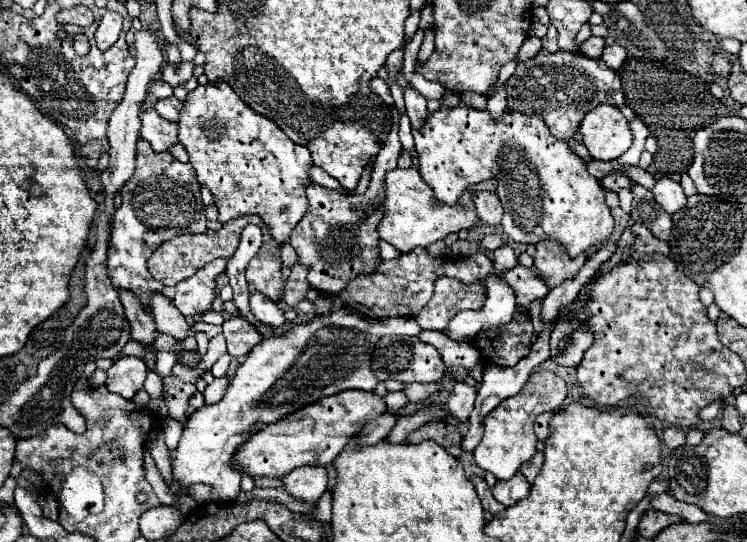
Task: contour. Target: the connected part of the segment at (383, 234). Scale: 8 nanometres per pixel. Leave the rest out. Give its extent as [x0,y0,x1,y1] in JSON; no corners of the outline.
[376,166,478,254]

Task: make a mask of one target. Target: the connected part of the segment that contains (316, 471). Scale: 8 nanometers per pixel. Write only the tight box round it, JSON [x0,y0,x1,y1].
[282,466,328,504]

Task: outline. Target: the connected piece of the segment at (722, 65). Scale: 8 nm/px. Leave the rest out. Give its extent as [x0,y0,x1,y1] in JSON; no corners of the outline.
[712,52,730,78]

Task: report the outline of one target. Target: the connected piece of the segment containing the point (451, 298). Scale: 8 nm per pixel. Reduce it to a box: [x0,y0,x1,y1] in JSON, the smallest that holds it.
[416,276,486,330]

